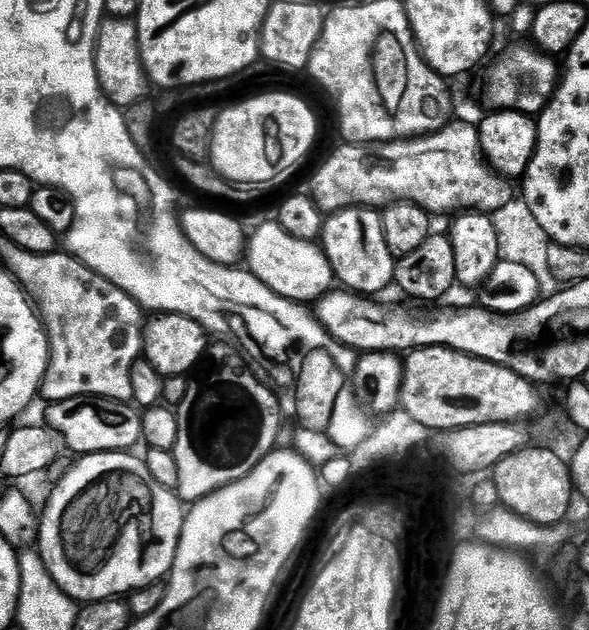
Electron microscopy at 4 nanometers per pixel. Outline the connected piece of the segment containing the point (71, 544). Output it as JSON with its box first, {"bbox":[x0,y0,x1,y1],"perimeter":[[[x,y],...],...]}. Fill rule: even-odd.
{"bbox":[37,452,183,603],"perimeter":[[[130,452],[81,455],[51,492],[46,511],[41,511],[37,549],[56,584],[75,603],[129,596],[136,590],[161,583],[174,568],[174,557],[182,538],[183,503],[175,491],[156,484],[145,461],[134,456]]]}

